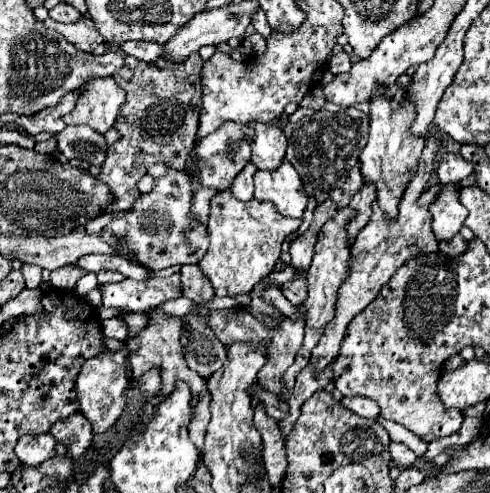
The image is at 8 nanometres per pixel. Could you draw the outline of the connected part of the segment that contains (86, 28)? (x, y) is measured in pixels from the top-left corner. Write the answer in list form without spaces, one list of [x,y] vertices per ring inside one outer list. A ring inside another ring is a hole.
[[[84,15],[80,21],[70,24],[58,23],[48,17],[43,24],[62,33],[68,43],[76,45],[82,51],[94,51],[100,43],[104,43],[104,37],[98,35],[95,24],[88,15]]]

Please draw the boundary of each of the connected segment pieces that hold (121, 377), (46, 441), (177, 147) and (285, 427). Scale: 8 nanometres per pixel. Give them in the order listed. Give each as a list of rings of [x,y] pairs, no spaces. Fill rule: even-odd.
[[[122,347],[120,351],[102,351],[100,355],[88,359],[76,377],[76,389],[78,389],[78,403],[82,413],[90,423],[94,435],[104,435],[120,417],[120,411],[124,407],[124,389],[128,387],[128,377],[126,377],[126,361],[128,353]]]
[[[48,433],[46,435],[34,435],[34,437],[24,435],[24,437],[20,437],[14,451],[22,463],[36,467],[36,465],[40,465],[46,459],[52,459],[56,455],[54,445],[56,445],[56,439]]]
[[[198,53],[180,63],[144,63],[134,57],[124,59],[124,67],[114,75],[116,83],[126,91],[126,101],[124,107],[120,107],[120,119],[116,121],[120,139],[106,151],[106,160],[97,176],[110,188],[112,195],[116,193],[116,203],[100,213],[128,211],[140,195],[136,183],[146,173],[148,165],[170,161],[172,167],[184,169],[186,155],[190,155],[198,131],[202,103],[200,67],[202,59]]]
[[[310,367],[302,369],[300,375],[296,377],[296,385],[294,385],[294,391],[288,399],[288,405],[290,405],[290,411],[288,411],[288,419],[284,421],[278,421],[278,427],[280,427],[280,433],[284,435],[284,439],[288,437],[288,431],[292,431],[298,415],[300,415],[300,407],[306,399],[310,399],[316,391],[324,389],[328,383],[332,381],[332,369],[326,367],[320,375],[314,375],[314,371]]]

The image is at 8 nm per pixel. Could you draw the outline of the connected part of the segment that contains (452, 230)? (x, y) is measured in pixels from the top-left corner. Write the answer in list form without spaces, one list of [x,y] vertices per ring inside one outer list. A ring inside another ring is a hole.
[[[448,183],[444,185],[444,191],[440,191],[440,199],[436,199],[436,203],[430,207],[430,213],[434,217],[432,231],[438,241],[452,239],[464,225],[468,209],[458,201],[458,193],[460,185]]]

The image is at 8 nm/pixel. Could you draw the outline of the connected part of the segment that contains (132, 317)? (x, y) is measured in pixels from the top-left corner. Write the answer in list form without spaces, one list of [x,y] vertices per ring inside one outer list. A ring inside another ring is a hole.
[[[130,313],[130,315],[126,315],[126,323],[130,327],[130,337],[134,337],[134,333],[146,325],[146,315],[144,313]]]

